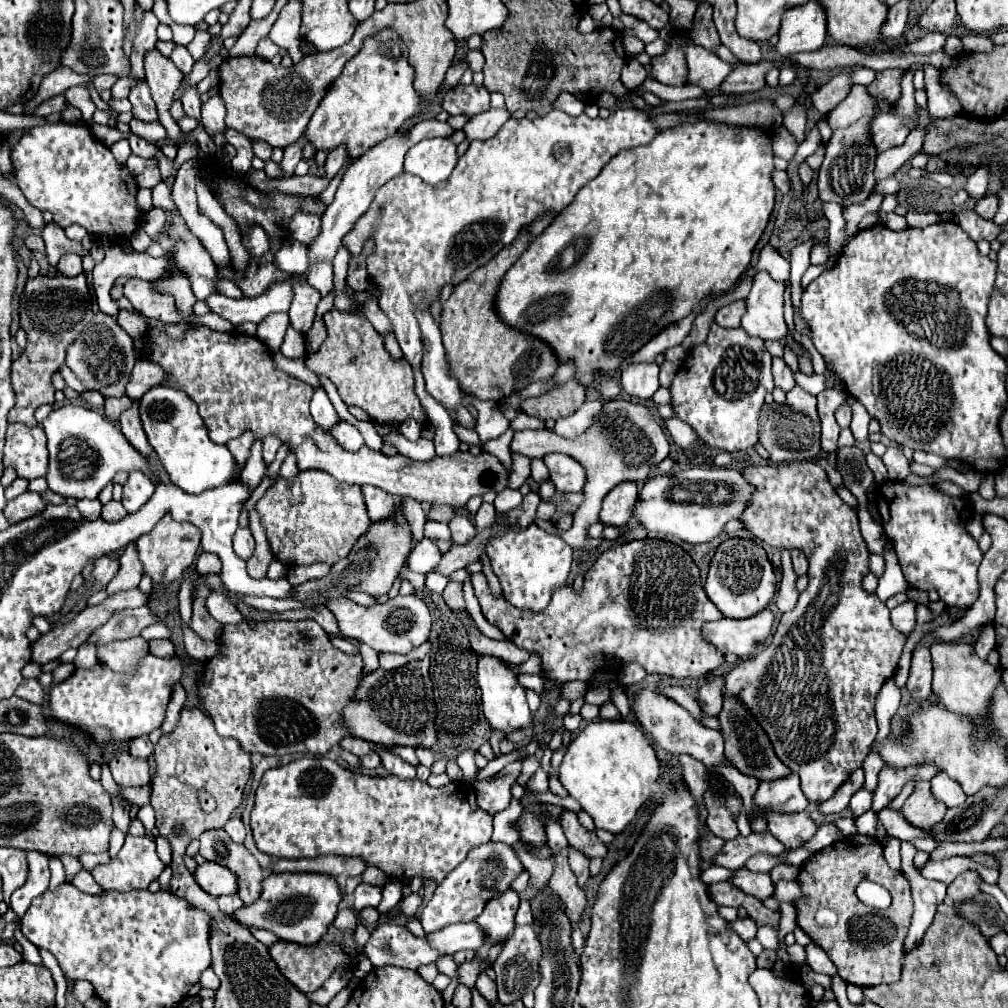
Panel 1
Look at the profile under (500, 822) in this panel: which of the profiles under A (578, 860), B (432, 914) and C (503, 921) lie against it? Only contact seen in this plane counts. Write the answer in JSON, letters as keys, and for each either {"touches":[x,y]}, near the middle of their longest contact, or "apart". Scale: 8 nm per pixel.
{"A":"apart","B":{"touches":[502,841]},"C":"apart"}

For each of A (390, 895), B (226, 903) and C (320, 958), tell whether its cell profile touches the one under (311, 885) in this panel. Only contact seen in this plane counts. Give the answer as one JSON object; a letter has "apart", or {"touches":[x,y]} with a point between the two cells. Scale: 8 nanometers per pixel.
{"A":"apart","B":{"touches":[236,910]},"C":{"touches":[305,944]}}

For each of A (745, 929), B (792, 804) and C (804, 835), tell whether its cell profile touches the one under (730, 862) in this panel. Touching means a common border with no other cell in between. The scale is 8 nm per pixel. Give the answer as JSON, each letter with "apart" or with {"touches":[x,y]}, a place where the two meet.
{"A":"apart","B":{"touches":[759,832]},"C":{"touches":[777,839]}}

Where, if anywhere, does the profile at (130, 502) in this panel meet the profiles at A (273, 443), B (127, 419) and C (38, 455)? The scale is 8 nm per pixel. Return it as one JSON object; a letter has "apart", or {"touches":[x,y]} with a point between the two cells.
{"A":"apart","B":"apart","C":"apart"}

